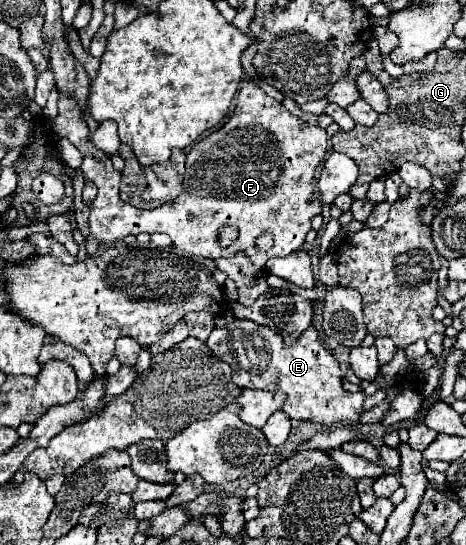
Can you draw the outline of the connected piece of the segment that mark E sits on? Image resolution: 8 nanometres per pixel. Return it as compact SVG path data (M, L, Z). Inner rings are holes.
M233 320L223 328L215 328L207 340L211 352L233 368L233 384L241 388L259 388L277 392L283 390L287 400L283 412L293 420L313 420L325 426L345 424L357 426L363 414L365 394L345 392L341 386L339 362L319 340L315 326L309 326L293 346L283 344L283 332L255 324L251 320Z

